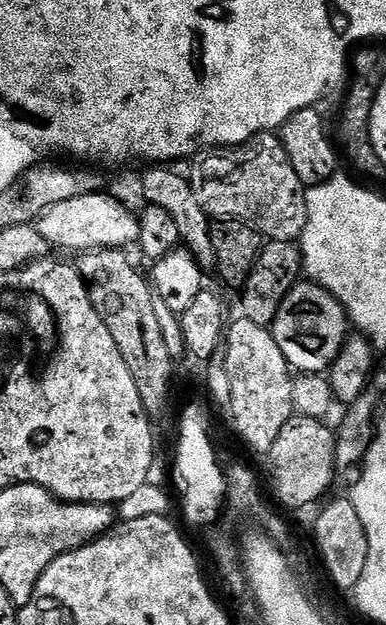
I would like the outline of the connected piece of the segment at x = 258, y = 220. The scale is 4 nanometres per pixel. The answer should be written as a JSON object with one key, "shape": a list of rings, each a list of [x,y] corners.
{"shape":[[[275,133],[255,134],[250,141],[240,146],[213,149],[200,160],[190,173],[193,195],[213,219],[245,223],[265,239],[274,242],[296,242],[304,233],[308,219],[306,187],[302,180],[298,180],[298,172],[294,172],[294,164],[290,164],[290,156],[286,156],[286,148]]]}

